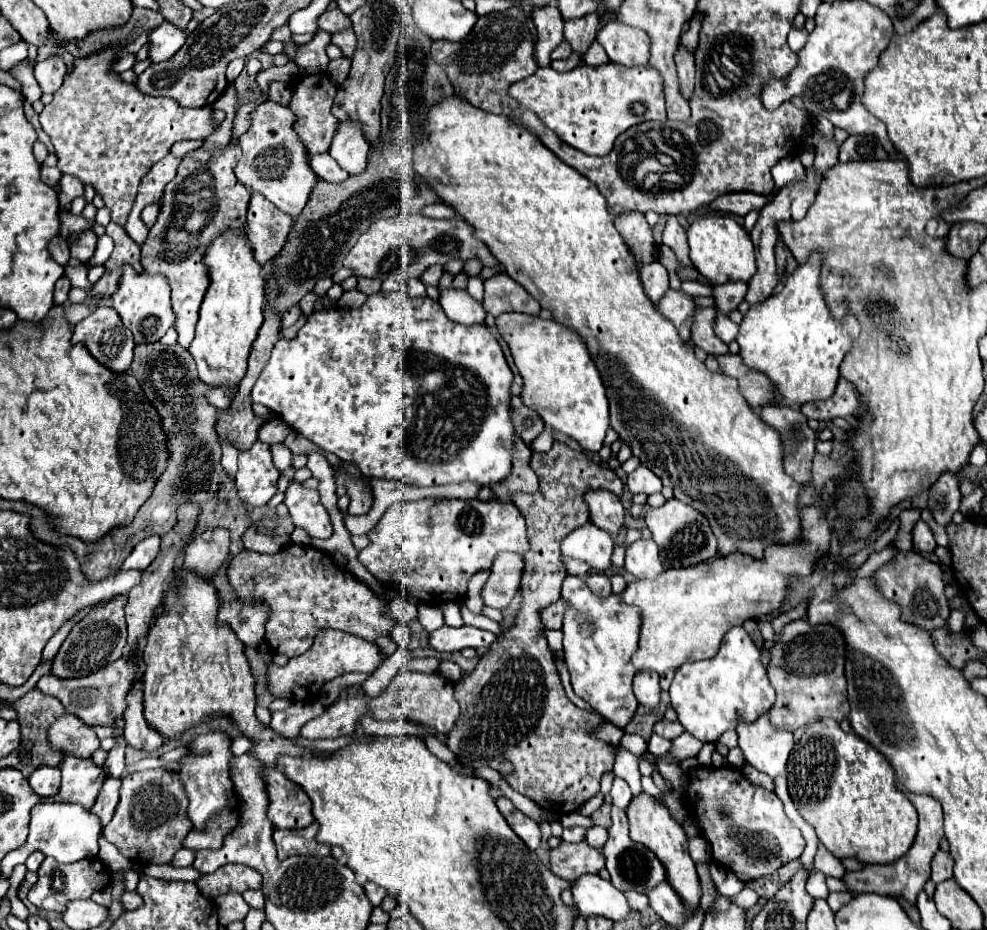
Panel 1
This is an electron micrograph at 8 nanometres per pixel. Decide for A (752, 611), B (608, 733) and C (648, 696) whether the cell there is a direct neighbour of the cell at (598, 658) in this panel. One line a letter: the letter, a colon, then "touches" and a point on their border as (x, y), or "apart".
A: touches (639, 630)
B: touches (614, 724)
C: touches (633, 691)

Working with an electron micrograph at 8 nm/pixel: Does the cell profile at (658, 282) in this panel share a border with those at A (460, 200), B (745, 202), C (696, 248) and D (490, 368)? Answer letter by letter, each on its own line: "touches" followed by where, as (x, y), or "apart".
A: touches (643, 288)
B: apart
C: apart
D: apart

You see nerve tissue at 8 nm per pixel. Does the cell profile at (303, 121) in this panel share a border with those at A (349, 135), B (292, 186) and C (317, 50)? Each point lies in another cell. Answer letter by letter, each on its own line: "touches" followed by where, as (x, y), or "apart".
A: touches (333, 135)
B: touches (297, 132)
C: touches (312, 73)

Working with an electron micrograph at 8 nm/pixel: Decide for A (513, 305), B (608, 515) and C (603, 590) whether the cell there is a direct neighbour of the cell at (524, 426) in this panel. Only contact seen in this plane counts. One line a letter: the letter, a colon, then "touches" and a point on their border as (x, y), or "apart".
A: apart
B: apart
C: apart

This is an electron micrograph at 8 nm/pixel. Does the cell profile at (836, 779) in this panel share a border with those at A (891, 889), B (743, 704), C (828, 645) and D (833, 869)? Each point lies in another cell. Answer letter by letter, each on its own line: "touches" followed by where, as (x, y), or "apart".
A: touches (914, 837)
B: apart
C: touches (832, 718)
D: touches (829, 850)

